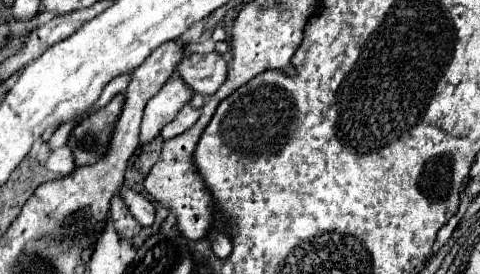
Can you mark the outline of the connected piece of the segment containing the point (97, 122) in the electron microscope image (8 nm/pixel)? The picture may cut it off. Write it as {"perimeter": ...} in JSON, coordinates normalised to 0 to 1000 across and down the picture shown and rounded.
{"perimeter":[[[242,347],[217,398],[188,412],[154,464],[154,478],[146,485],[142,529],[150,536],[163,609],[196,602],[221,566],[229,536],[238,449],[254,412],[258,361],[263,361],[258,347]]]}

